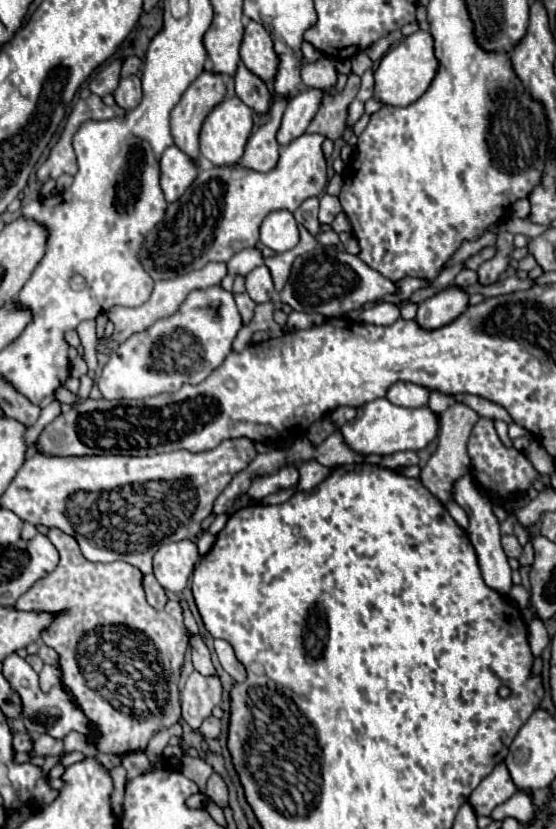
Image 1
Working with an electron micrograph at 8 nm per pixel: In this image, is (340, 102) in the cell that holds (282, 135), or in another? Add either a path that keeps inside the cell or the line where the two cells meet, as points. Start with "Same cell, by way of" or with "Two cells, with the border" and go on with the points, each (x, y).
Two cells, with the border (306, 133), (306, 129), (319, 111), (326, 93)

